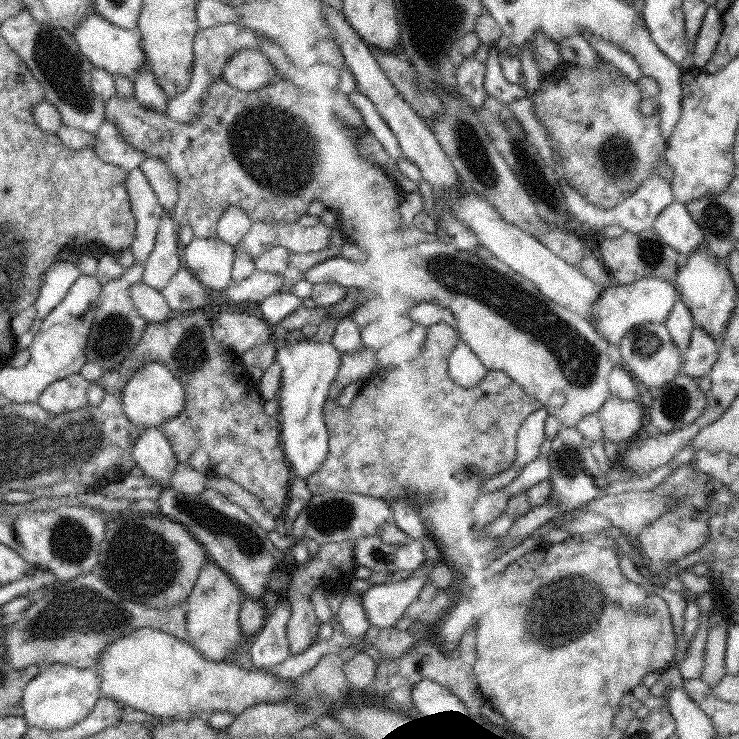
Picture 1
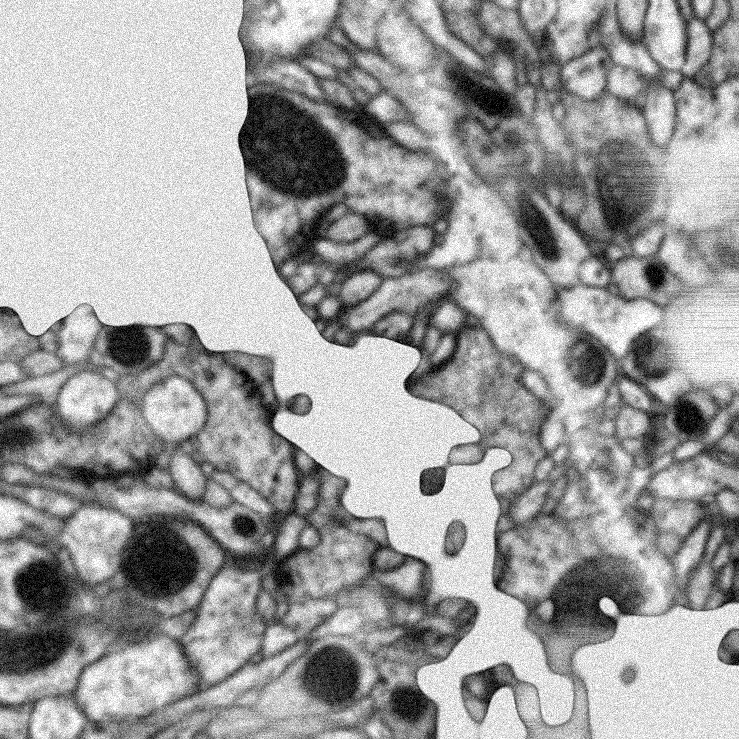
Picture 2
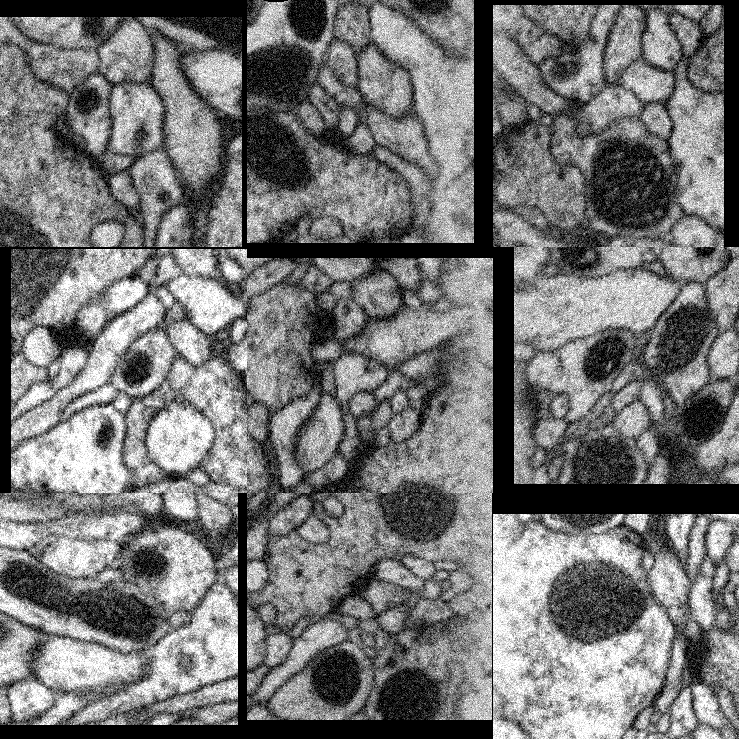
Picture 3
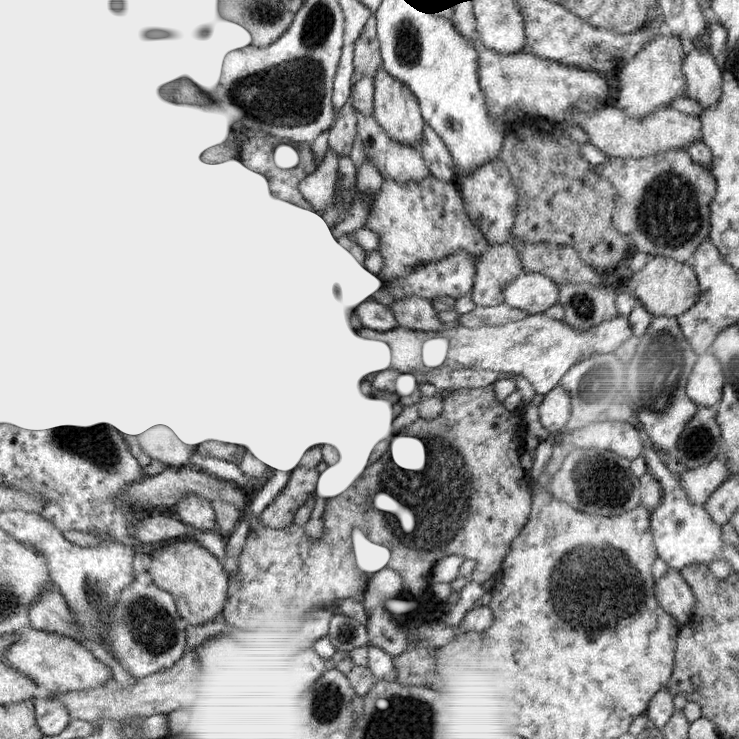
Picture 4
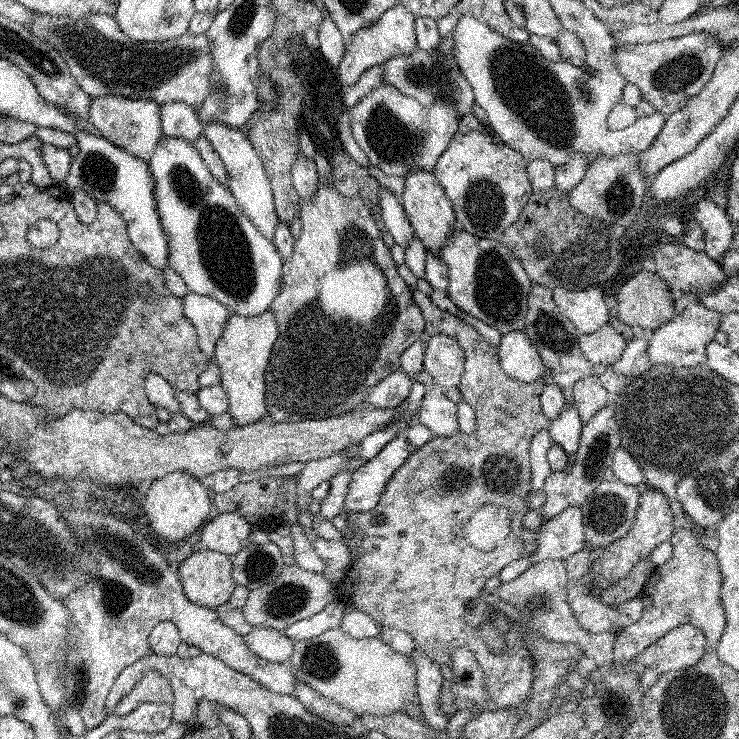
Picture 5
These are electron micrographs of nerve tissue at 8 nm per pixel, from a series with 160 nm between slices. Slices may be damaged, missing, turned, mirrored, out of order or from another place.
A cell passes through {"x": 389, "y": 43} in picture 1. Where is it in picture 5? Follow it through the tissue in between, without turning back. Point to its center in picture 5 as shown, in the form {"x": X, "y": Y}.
{"x": 427, "y": 206}

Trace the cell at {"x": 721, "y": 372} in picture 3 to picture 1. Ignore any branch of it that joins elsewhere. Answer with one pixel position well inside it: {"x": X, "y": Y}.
{"x": 702, "y": 356}

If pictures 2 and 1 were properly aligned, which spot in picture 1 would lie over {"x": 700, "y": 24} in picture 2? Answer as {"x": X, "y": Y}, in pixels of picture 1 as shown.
{"x": 707, "y": 18}

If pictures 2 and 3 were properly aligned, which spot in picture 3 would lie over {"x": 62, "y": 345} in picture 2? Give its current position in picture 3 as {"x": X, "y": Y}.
{"x": 62, "y": 363}

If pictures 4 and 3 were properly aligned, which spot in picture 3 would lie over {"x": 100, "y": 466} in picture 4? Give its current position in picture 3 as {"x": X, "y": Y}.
{"x": 123, "y": 490}

